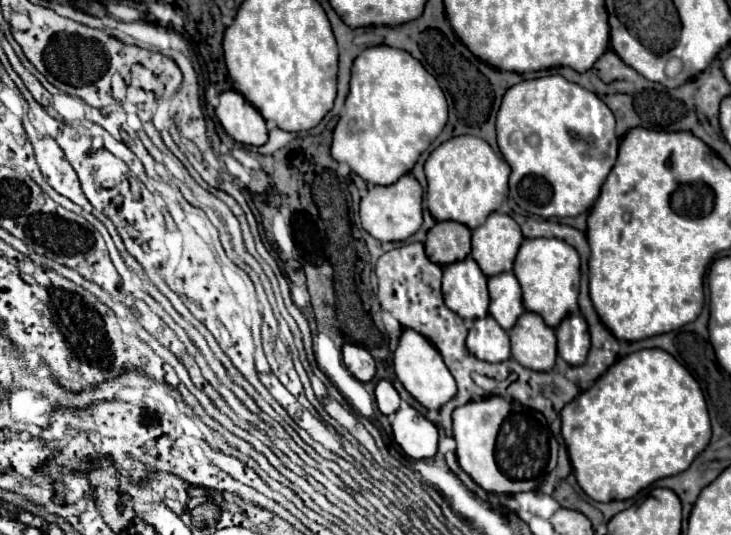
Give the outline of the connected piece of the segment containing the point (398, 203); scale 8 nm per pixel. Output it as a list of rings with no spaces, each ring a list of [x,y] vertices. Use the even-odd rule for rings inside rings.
[[[405,174],[391,186],[371,186],[367,196],[361,200],[361,224],[363,228],[381,242],[397,242],[413,236],[423,224],[423,190],[413,174]]]

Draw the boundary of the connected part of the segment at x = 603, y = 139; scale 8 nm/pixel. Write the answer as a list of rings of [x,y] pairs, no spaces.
[[[553,74],[525,80],[505,92],[497,114],[497,144],[511,166],[509,196],[519,204],[519,208],[543,218],[567,218],[591,210],[601,192],[601,184],[617,160],[619,138],[615,134],[615,118],[599,96],[559,74]]]

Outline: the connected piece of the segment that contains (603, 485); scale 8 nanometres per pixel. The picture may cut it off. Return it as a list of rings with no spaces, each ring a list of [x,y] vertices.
[[[639,350],[617,360],[589,390],[561,410],[561,430],[573,474],[583,492],[597,502],[633,498],[655,480],[685,472],[709,444],[709,412],[697,380],[665,350]]]

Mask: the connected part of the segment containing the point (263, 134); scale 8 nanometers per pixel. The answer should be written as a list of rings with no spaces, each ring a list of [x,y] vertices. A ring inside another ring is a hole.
[[[227,90],[219,96],[219,106],[215,108],[217,120],[223,130],[241,144],[263,146],[267,142],[267,128],[263,116],[243,100],[235,90]]]

